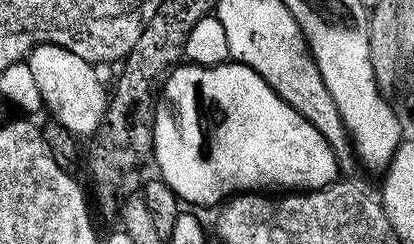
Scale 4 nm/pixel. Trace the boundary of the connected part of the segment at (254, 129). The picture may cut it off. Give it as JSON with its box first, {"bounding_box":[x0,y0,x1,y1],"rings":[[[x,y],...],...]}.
{"bounding_box":[152,60,340,207],"rings":[[[231,60],[229,63],[225,65],[192,65],[189,63],[179,63],[174,66],[173,69],[169,70],[165,74],[164,80],[161,82],[160,88],[157,90],[156,93],[156,100],[154,103],[154,143],[152,146],[152,161],[155,161],[156,164],[158,164],[158,169],[160,172],[161,180],[164,180],[168,183],[168,187],[172,187],[172,191],[175,193],[175,195],[178,197],[179,202],[185,203],[186,201],[188,204],[187,206],[190,207],[198,207],[194,205],[214,205],[217,206],[219,203],[225,202],[227,199],[240,194],[240,193],[249,193],[251,191],[270,191],[273,189],[270,189],[275,185],[275,190],[278,191],[309,191],[311,189],[323,189],[324,187],[328,187],[332,184],[332,182],[339,180],[340,172],[338,167],[338,161],[336,155],[333,153],[332,147],[329,145],[327,139],[316,129],[316,127],[309,122],[308,119],[304,117],[300,113],[300,111],[296,111],[294,108],[292,108],[284,99],[280,97],[276,93],[276,91],[273,90],[273,87],[267,83],[264,78],[260,76],[256,71],[252,69],[250,66],[242,65],[238,61]]]}

